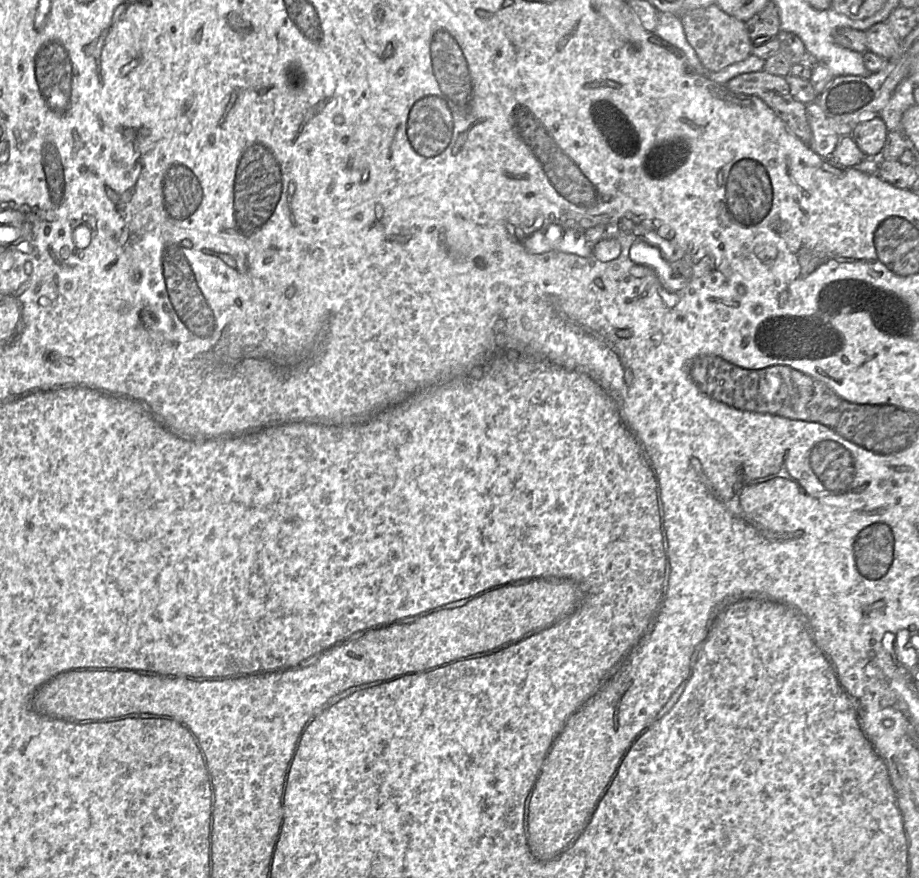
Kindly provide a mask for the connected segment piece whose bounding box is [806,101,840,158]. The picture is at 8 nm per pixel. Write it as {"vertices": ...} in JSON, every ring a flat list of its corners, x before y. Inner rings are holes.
{"vertices":[[816,101,806,104,806,113,812,131,812,141,809,147,819,156,831,158,840,136,834,131]]}

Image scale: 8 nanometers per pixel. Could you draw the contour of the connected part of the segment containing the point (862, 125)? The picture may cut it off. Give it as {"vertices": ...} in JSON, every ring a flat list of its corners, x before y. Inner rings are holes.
{"vertices":[[876,116,860,122,850,136,866,157,879,158,888,132,882,118]]}

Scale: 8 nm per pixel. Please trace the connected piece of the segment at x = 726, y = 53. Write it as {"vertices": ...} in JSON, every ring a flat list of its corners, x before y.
{"vertices":[[717,4,683,12,679,16,687,41,709,71,720,71,751,55,751,40,746,33,744,22,726,14]]}

